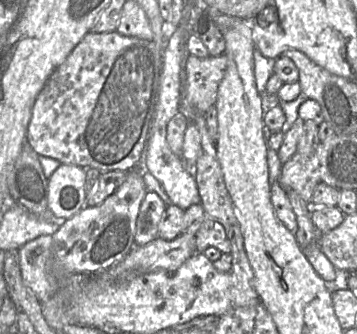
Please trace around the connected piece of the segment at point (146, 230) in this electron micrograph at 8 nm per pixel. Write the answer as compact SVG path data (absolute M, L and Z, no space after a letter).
M147 191L136 221L135 244L143 246L158 237L158 225L167 204L152 191Z

